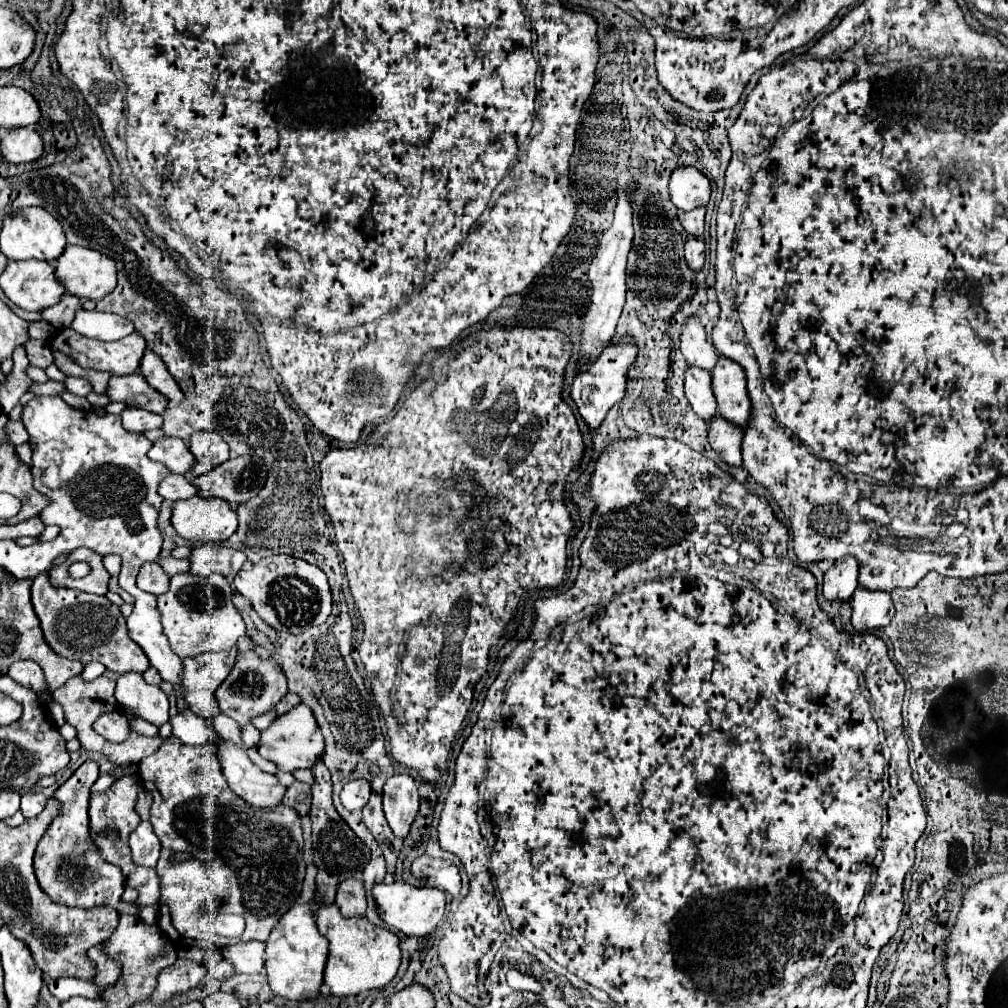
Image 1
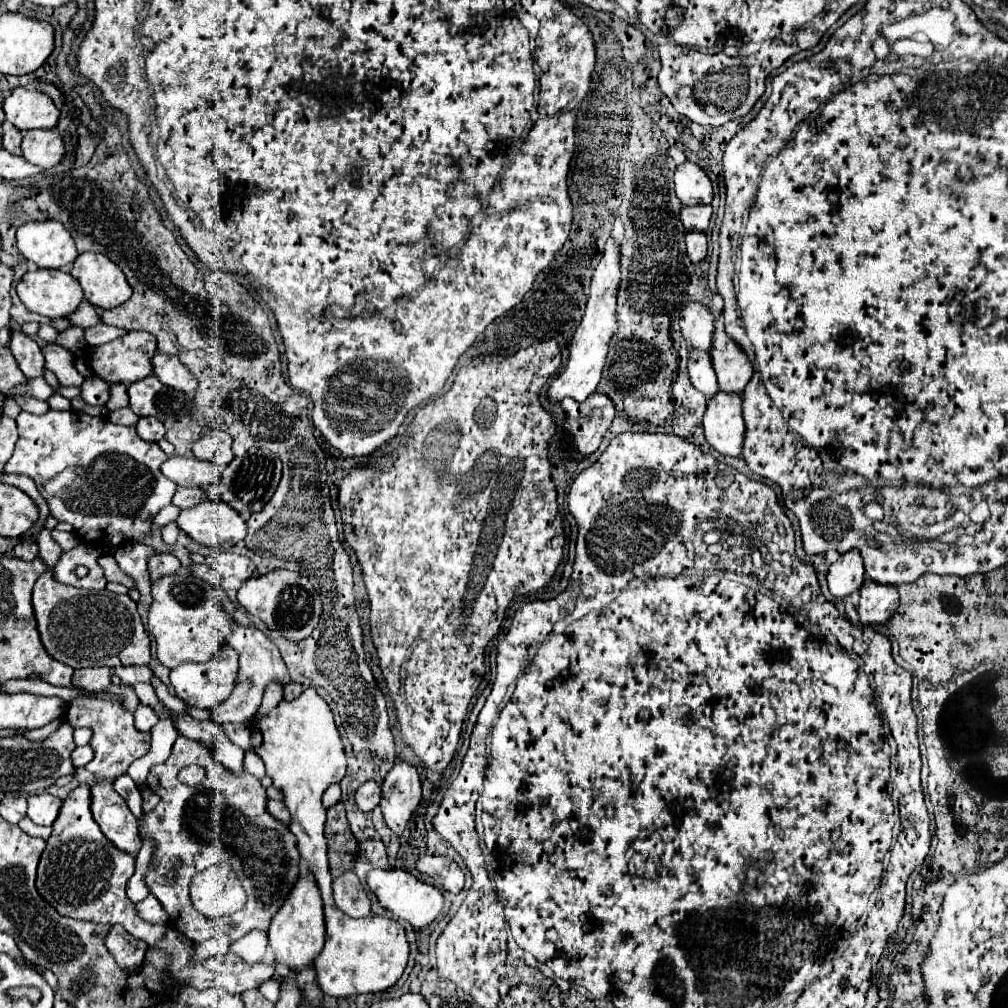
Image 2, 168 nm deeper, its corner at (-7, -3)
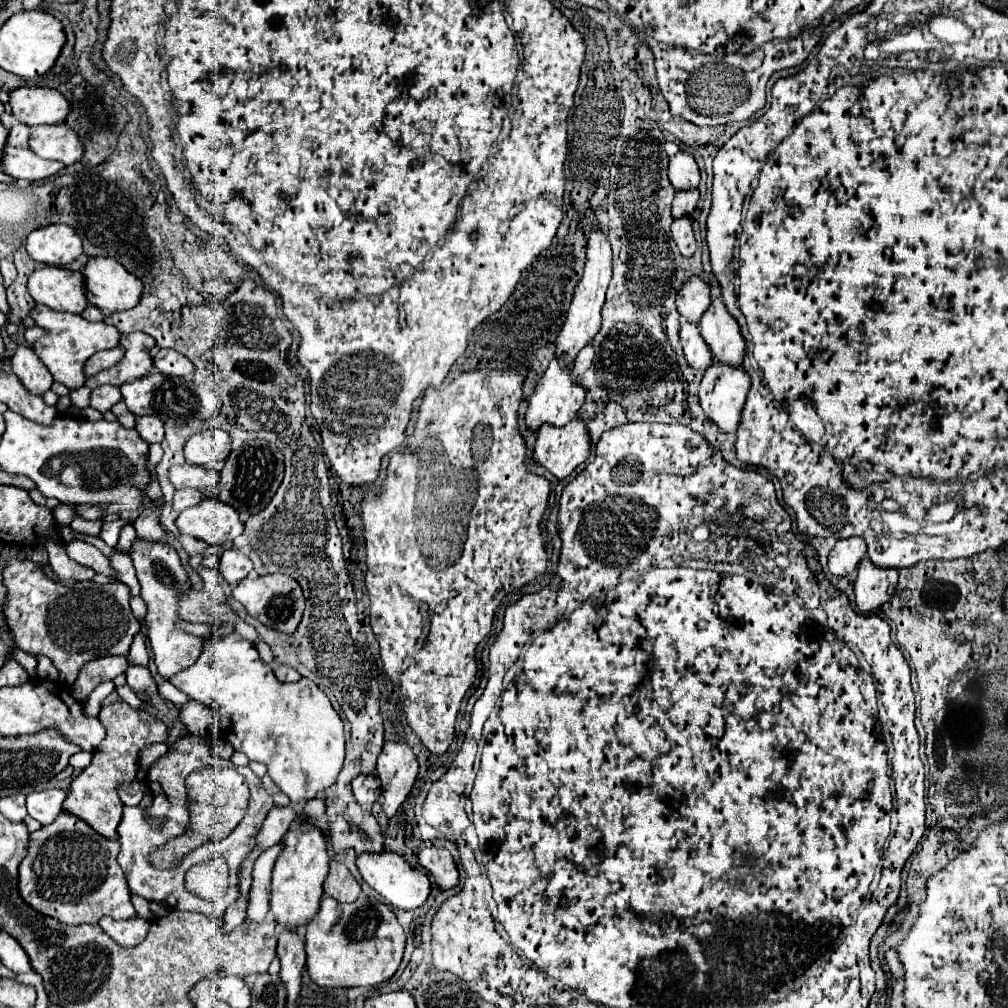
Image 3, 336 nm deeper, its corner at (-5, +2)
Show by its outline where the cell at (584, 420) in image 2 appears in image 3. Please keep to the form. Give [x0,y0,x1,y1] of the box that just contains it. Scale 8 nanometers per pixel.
[533,417,591,479]

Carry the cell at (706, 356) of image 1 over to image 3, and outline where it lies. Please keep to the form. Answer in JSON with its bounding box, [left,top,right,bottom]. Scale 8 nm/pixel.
[677,277,711,325]

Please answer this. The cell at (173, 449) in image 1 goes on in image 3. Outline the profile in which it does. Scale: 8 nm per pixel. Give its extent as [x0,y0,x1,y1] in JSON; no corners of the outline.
[169,465,219,489]

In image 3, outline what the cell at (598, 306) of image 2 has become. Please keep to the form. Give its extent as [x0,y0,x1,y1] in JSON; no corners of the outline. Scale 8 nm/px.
[525,359,585,429]

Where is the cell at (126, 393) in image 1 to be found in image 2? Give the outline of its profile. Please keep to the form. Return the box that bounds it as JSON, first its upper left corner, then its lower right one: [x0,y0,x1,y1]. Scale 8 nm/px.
[127,376,193,422]

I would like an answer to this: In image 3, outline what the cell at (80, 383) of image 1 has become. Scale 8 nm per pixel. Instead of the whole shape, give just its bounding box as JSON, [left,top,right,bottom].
[91,385,121,413]

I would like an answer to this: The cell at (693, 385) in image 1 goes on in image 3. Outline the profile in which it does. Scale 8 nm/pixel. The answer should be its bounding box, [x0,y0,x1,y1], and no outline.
[679,323,713,371]

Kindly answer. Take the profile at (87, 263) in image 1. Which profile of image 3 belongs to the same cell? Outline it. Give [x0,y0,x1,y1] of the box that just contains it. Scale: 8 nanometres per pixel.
[83,257,141,313]

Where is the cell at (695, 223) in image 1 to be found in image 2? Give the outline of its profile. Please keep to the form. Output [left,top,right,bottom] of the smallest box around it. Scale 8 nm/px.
[679,206,711,232]

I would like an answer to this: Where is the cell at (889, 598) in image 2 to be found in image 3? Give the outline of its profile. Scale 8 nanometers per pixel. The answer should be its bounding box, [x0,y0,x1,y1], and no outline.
[855,557,897,613]

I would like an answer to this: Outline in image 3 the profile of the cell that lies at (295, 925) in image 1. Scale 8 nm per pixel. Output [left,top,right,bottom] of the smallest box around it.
[271,823,329,931]

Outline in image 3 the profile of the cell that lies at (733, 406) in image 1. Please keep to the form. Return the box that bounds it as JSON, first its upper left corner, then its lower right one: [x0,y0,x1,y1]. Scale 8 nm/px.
[699,299,745,367]

